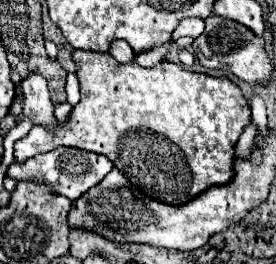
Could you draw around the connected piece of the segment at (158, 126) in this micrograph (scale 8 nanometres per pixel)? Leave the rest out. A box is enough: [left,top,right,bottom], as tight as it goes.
[17,50,251,204]

